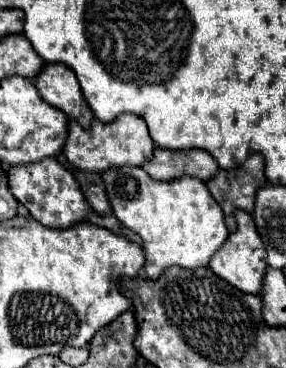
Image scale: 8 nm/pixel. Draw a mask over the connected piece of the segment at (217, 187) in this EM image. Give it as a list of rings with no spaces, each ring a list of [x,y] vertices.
[[[251,153],[249,159],[243,165],[239,165],[233,173],[221,169],[211,181],[207,181],[211,195],[225,213],[225,223],[231,233],[237,231],[235,211],[253,211],[255,195],[267,183],[263,169],[263,157],[259,153]]]

